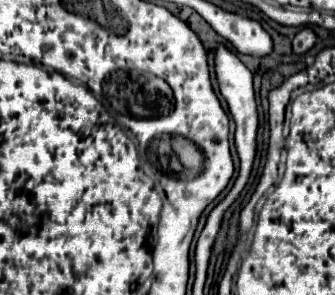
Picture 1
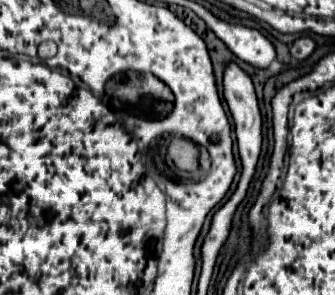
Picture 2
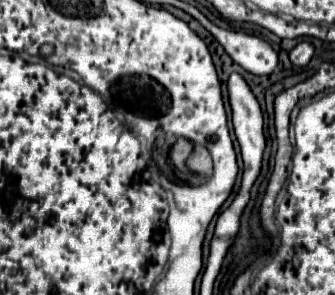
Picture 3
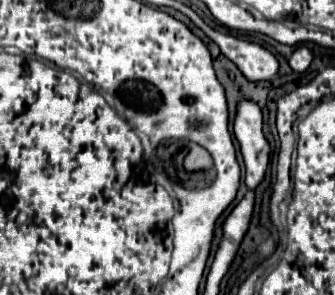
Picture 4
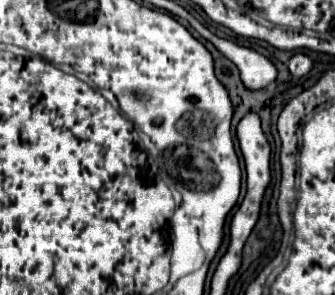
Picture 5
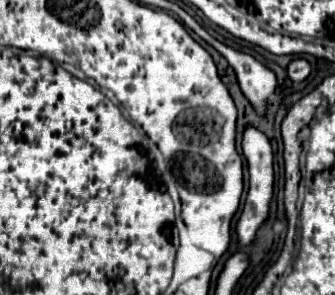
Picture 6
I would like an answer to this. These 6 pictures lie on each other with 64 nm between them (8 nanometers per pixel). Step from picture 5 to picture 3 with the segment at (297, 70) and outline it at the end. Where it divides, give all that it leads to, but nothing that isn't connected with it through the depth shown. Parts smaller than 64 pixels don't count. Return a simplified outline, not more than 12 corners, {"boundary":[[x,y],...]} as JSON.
{"boundary":[[298,42],[290,50],[294,66],[306,66],[314,54],[310,42]]}

